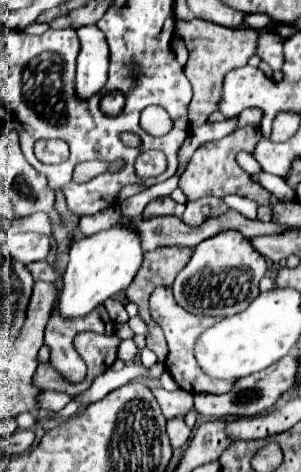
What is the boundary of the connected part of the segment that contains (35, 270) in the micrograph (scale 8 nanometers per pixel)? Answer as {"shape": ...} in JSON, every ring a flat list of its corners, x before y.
{"shape":[[46,260,28,264,28,270,32,272,34,280,42,280,42,282,52,282,52,284,56,284,56,286,62,286,62,272,58,272,58,268,54,268,52,264,48,264]]}

